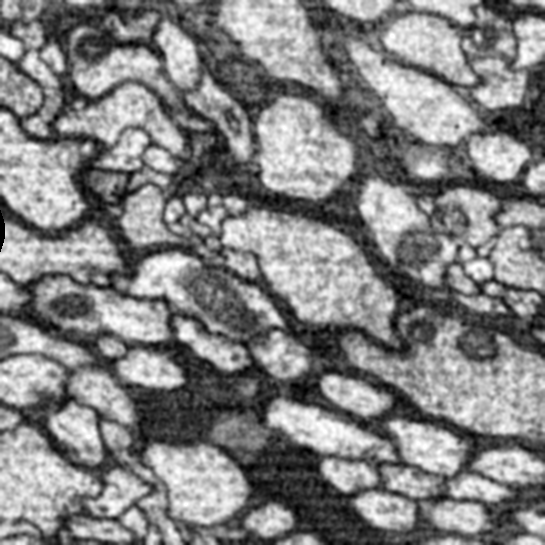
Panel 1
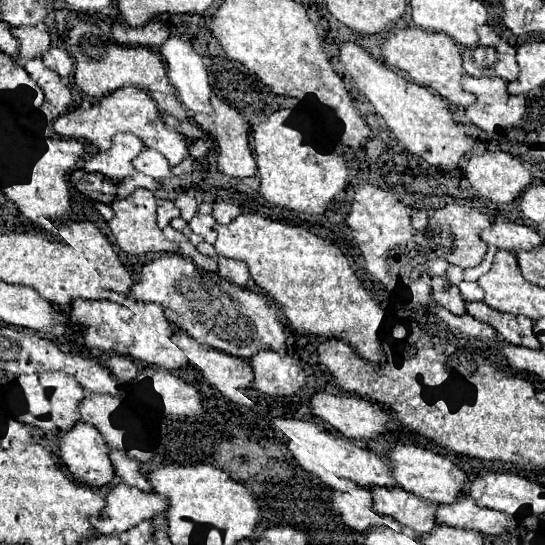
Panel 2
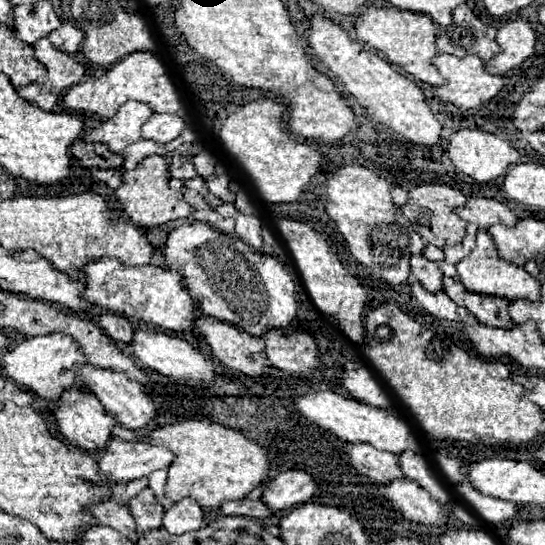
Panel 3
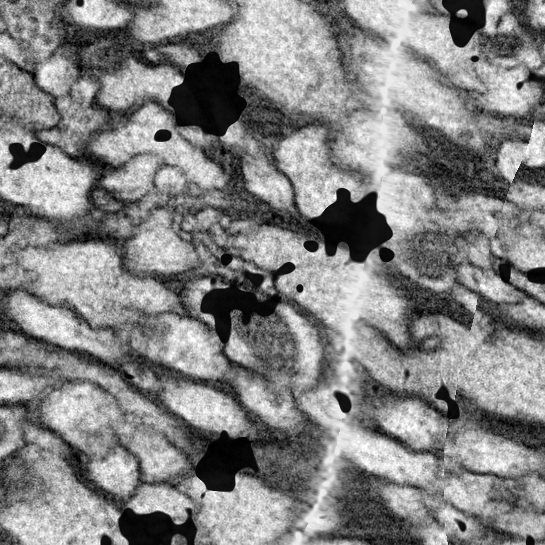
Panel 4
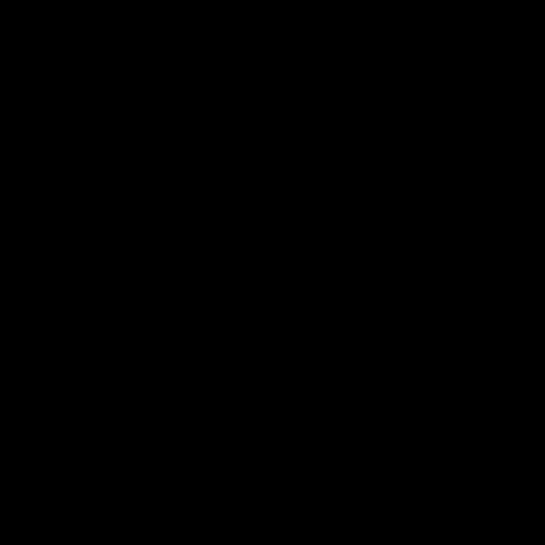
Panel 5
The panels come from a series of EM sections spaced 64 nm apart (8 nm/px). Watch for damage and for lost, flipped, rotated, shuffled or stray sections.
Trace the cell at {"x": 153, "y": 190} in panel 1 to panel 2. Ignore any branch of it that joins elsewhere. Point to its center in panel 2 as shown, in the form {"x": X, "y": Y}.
{"x": 134, "y": 225}

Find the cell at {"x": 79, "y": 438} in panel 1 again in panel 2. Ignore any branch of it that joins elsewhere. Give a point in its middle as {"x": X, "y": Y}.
{"x": 85, "y": 454}

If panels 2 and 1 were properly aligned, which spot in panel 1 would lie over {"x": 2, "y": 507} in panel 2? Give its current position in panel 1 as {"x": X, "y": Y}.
{"x": 2, "y": 497}

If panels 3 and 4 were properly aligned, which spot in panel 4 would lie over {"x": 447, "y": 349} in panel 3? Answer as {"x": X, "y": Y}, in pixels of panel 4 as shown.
{"x": 508, "y": 332}

